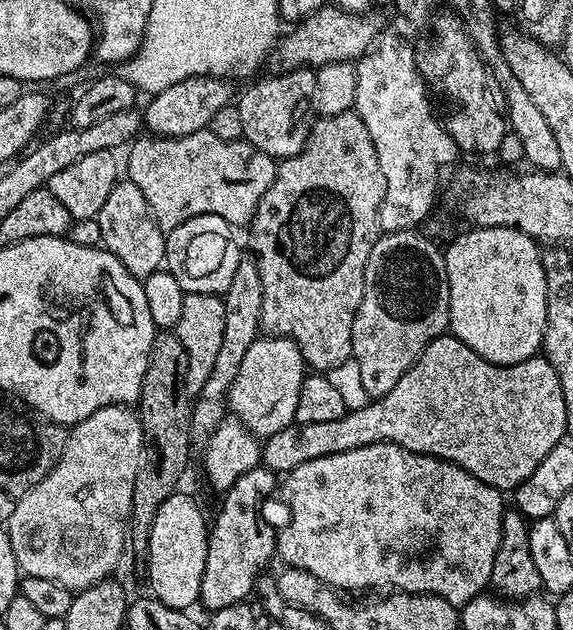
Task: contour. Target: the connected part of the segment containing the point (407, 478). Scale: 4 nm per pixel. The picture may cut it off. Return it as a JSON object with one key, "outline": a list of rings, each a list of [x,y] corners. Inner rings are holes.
{"outline":[[[385,441],[384,443],[372,443],[368,447],[356,447],[352,451],[340,451],[336,455],[324,455],[320,459],[308,459],[308,463],[300,463],[300,467],[296,467],[291,473],[285,474],[280,481],[280,493],[282,489],[282,497],[286,500],[286,505],[290,508],[290,518],[286,521],[283,529],[279,528],[276,533],[276,557],[283,566],[299,569],[300,571],[308,571],[308,575],[316,575],[316,579],[320,579],[323,583],[330,586],[335,591],[343,591],[342,589],[386,589],[382,591],[397,591],[399,593],[431,593],[440,599],[448,599],[448,603],[459,607],[466,605],[479,596],[489,586],[490,576],[492,575],[492,563],[496,559],[496,547],[500,547],[500,531],[502,530],[502,515],[504,512],[504,504],[502,505],[503,494],[499,490],[488,487],[488,483],[480,483],[480,479],[476,479],[472,475],[468,475],[468,471],[464,471],[460,467],[456,467],[447,461],[441,461],[435,457],[428,455],[420,455],[408,451],[399,445],[393,445]]]}

